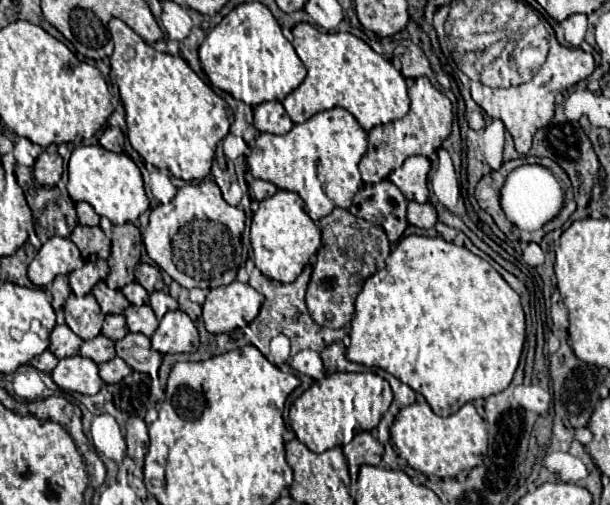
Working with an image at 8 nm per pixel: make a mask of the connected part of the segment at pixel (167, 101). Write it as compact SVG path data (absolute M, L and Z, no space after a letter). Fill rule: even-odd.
M124 21L108 23L114 53L110 57L110 78L120 89L126 109L127 139L146 163L168 169L186 183L202 181L212 167L214 151L230 129L230 107L208 87L182 57L158 53L134 33Z

